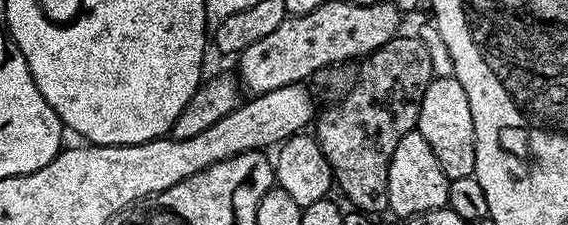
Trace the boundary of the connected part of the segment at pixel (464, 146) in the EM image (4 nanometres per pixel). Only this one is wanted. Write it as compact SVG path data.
M435 77L431 81L430 86L424 91L424 99L420 103L416 131L420 135L424 135L424 139L428 139L428 147L432 147L432 152L436 155L437 161L440 162L440 168L450 182L474 176L476 139L472 127L472 107L468 107L468 95L464 91L464 87L460 87L460 83L455 77Z

